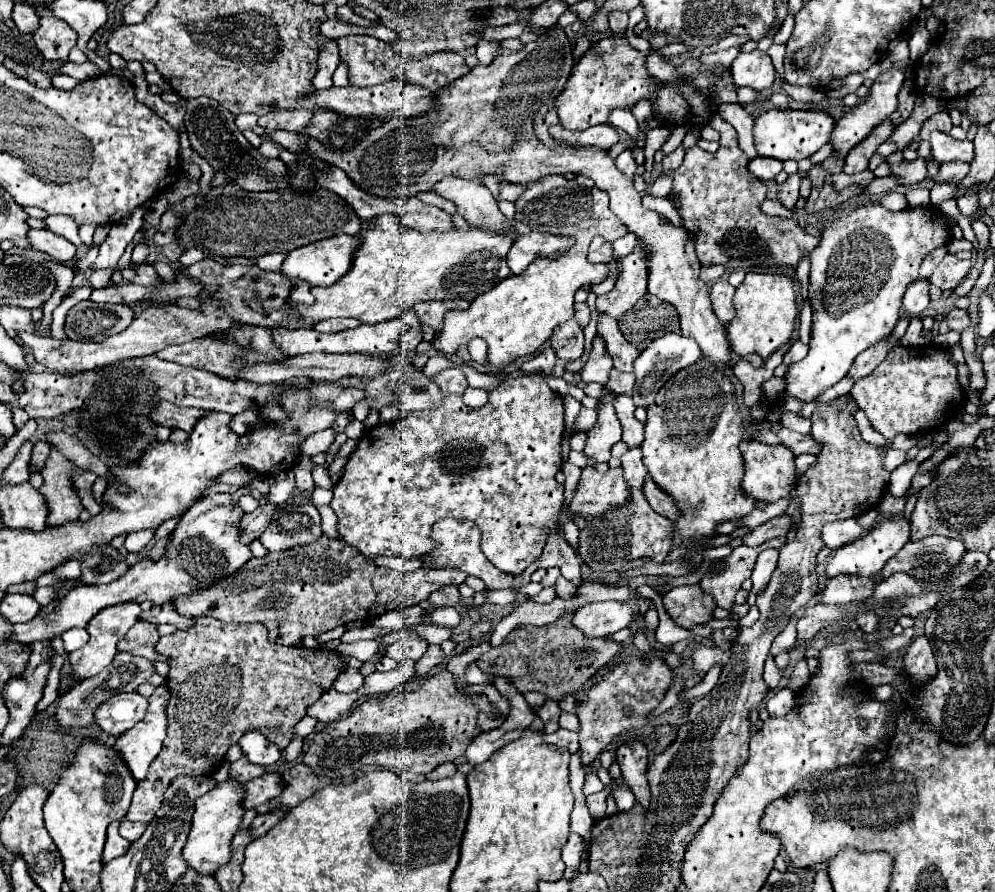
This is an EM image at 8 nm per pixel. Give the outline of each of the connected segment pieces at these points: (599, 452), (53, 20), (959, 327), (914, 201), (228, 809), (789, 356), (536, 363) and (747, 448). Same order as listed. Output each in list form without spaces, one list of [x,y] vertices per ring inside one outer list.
[[[606,404],[598,414],[596,426],[588,430],[584,454],[594,462],[608,462],[610,448],[620,440],[620,436],[622,436],[622,426],[616,418],[614,406]]]
[[[34,4],[36,16],[40,18],[38,30],[32,32],[32,38],[46,60],[64,60],[68,58],[70,48],[76,46],[76,32],[60,18],[56,18],[48,8],[38,8],[46,4]]]
[[[952,308],[944,320],[948,322],[948,328],[950,330],[956,330],[956,332],[964,332],[968,326],[970,326],[970,316],[966,310],[958,310],[958,308]]]
[[[908,188],[904,195],[908,205],[914,207],[926,207],[930,205],[930,190],[927,188]]]
[[[228,778],[196,800],[192,828],[190,828],[186,846],[182,850],[182,858],[186,860],[188,868],[208,876],[208,874],[216,874],[216,870],[230,860],[230,842],[232,842],[232,836],[238,832],[238,826],[244,816],[244,808],[240,806],[242,798],[244,798],[242,784],[230,782]]]
[[[796,340],[796,342],[790,346],[790,350],[784,354],[784,364],[788,366],[788,364],[792,364],[792,362],[800,362],[806,354],[808,354],[808,346],[802,344],[800,340]]]
[[[548,348],[548,350],[544,350],[540,356],[524,362],[522,370],[524,370],[524,372],[544,372],[544,374],[548,374],[548,376],[560,378],[560,376],[564,374],[564,364],[566,364],[566,362],[560,360],[560,358],[554,354],[552,348]]]
[[[743,440],[739,445],[745,463],[744,480],[742,488],[748,496],[754,500],[764,500],[764,502],[776,502],[778,498],[784,498],[790,494],[790,490],[796,488],[800,474],[796,472],[794,464],[794,454],[786,446],[770,446],[762,444],[756,440]]]

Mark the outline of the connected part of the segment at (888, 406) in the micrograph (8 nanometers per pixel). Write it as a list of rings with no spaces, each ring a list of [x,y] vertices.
[[[896,348],[876,370],[864,378],[858,378],[854,388],[850,390],[850,396],[856,400],[858,408],[868,416],[870,426],[880,432],[884,438],[892,440],[896,434],[918,434],[918,432],[928,432],[934,428],[942,428],[946,422],[956,418],[962,410],[962,400],[964,400],[964,390],[958,384],[956,378],[956,368],[948,360],[946,352],[940,348]]]

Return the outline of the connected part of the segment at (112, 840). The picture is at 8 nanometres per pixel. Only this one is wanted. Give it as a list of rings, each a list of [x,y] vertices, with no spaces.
[[[114,820],[110,826],[108,826],[108,840],[106,840],[106,848],[104,848],[104,862],[110,862],[118,856],[124,856],[130,848],[130,842],[124,840],[120,834],[118,834],[118,826],[120,826],[120,820]]]

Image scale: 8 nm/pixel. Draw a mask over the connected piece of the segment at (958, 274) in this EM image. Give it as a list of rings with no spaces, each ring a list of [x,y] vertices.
[[[946,254],[946,258],[936,266],[934,274],[930,276],[930,282],[942,290],[954,290],[968,276],[970,268],[970,260],[960,260],[952,254]]]

